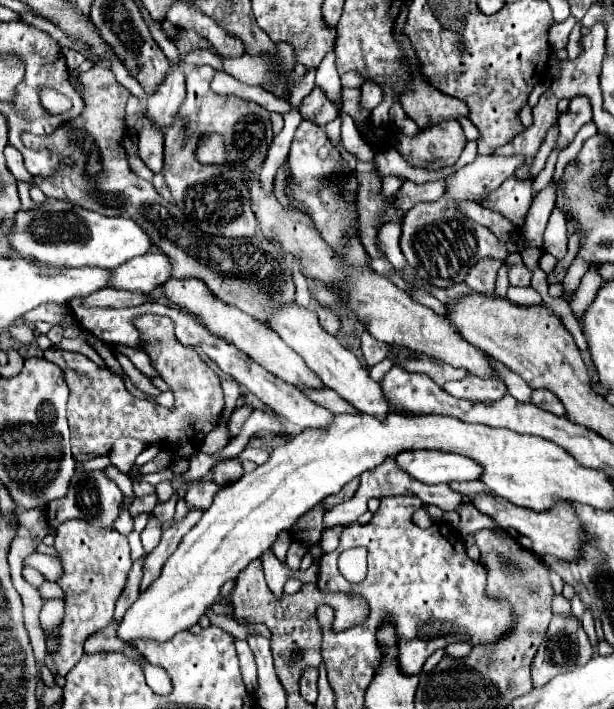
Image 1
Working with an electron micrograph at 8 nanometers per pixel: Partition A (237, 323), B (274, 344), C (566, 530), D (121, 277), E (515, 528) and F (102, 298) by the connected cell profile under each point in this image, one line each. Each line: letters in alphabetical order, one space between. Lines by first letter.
A B
C E
D
F

